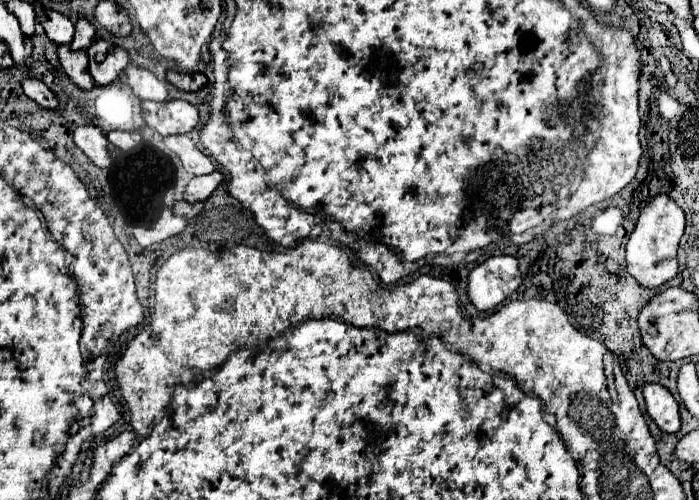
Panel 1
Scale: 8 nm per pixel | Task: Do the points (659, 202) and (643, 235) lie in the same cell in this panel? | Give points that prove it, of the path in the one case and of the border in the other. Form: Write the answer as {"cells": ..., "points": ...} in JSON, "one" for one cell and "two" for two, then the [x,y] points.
{"cells":"one","points":[[651,219]]}

